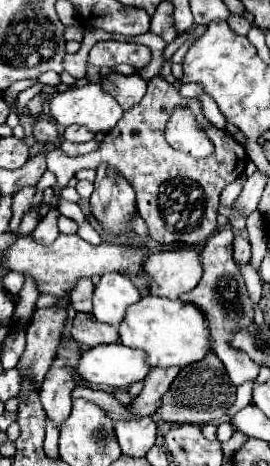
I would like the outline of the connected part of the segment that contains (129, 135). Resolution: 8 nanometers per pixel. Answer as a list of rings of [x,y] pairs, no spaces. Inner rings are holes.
[[[155,76],[149,80],[145,98],[137,106],[133,106],[133,110],[127,110],[123,114],[117,126],[103,138],[99,150],[75,158],[65,155],[61,148],[47,151],[47,170],[55,174],[57,182],[53,186],[55,190],[53,202],[41,204],[37,220],[41,220],[51,210],[51,206],[57,206],[59,192],[67,187],[77,170],[83,168],[95,170],[101,162],[109,162],[131,182],[137,194],[137,210],[147,224],[151,240],[159,244],[181,242],[195,246],[199,242],[205,242],[215,232],[219,194],[227,184],[231,184],[235,178],[243,174],[247,164],[247,152],[243,144],[239,144],[229,132],[219,130],[207,122],[195,98],[181,98],[179,90],[173,84],[169,84],[163,76]],[[179,106],[189,108],[193,112],[197,124],[207,132],[209,140],[213,142],[215,150],[207,158],[193,158],[189,154],[173,150],[167,144],[165,124],[171,112]]]

